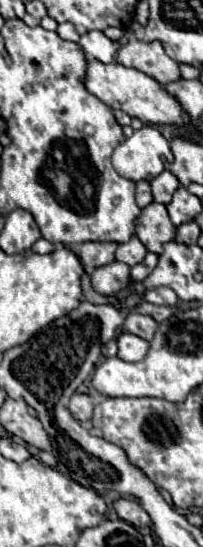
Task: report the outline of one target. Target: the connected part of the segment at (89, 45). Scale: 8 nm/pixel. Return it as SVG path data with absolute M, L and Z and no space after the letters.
M90 31L90 33L82 35L78 43L80 43L80 47L86 51L88 57L94 57L94 59L98 59L98 61L102 61L102 63L112 63L118 47L124 45L126 39L114 43L114 41L110 41L102 31Z

